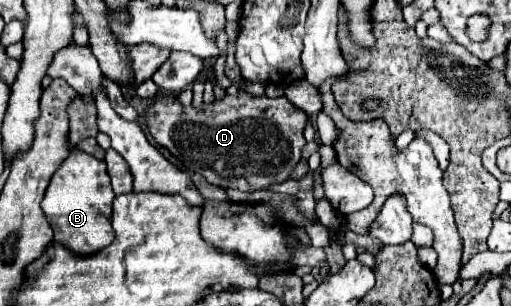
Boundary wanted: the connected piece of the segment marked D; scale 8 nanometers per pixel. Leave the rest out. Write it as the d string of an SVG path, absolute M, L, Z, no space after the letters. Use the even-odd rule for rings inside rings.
M244 90L202 108L182 106L172 96L158 96L148 112L148 130L154 140L182 160L190 174L202 174L210 184L242 192L266 190L290 178L306 144L302 134L306 122L306 112L286 98L252 96Z

